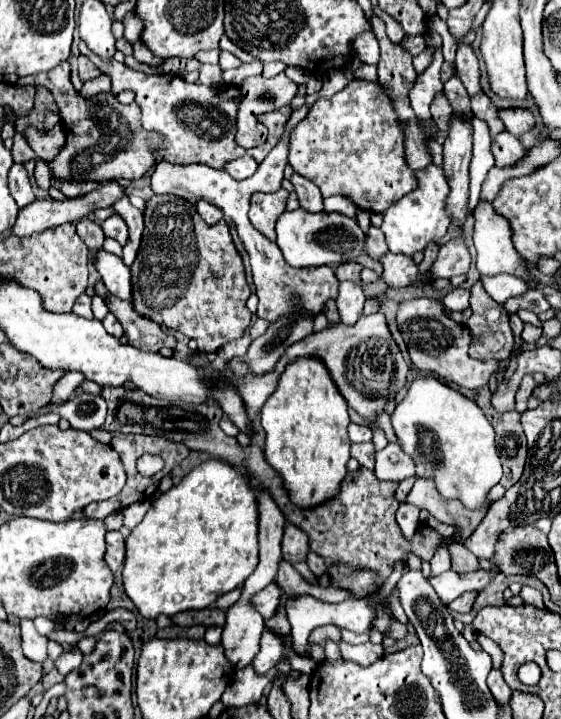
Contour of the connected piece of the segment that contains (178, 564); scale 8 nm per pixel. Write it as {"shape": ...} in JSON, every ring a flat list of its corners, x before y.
{"shape":[[208,460,192,468,180,484,172,486,152,502,144,520,126,538,126,562,122,570,124,590,142,616,156,618,158,614,172,616,182,610,208,608,220,594,244,584,258,562,256,494,258,492,248,484,248,478,240,470,220,460]]}

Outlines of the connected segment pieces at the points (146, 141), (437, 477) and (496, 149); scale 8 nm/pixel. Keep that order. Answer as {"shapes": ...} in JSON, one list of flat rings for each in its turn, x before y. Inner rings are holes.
{"shapes":[[[62,62,56,70,48,74,32,74,18,78,12,86,42,86,46,88,58,106,62,126,66,130,66,144,60,154,46,162,50,168,52,184,58,182,110,182,110,180,140,180,154,164,152,150,160,146,160,138,148,138,140,126,140,110,136,104,124,106,112,92,102,92,96,96,82,96,74,90,70,82,70,62]],[[434,376,418,378,410,384,406,398,392,414,392,428,402,450,412,456,416,477,432,478,436,490,446,500,460,500,470,510,480,510,486,504,488,492,502,478,502,462,494,446,494,428,478,408,478,404,460,392,448,388],[418,426,436,436,435,463,418,448]],[[502,132,494,142,492,142,492,154,496,158,496,166,514,166,522,158,528,156,528,150,520,144,518,138,512,138,512,134]]]}

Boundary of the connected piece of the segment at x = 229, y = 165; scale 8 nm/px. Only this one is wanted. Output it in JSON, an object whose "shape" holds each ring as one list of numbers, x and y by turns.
{"shape":[[242,156,224,164,224,172,228,172,236,180,244,180,256,172,256,160,252,156]]}

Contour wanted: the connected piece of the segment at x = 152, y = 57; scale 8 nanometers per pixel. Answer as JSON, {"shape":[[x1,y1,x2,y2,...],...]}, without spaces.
{"shape":[[136,42,136,60,138,60,138,62,144,62,144,64,150,64,150,66,162,64,162,58,156,56,156,54,152,54,152,52,144,46,144,42]]}

